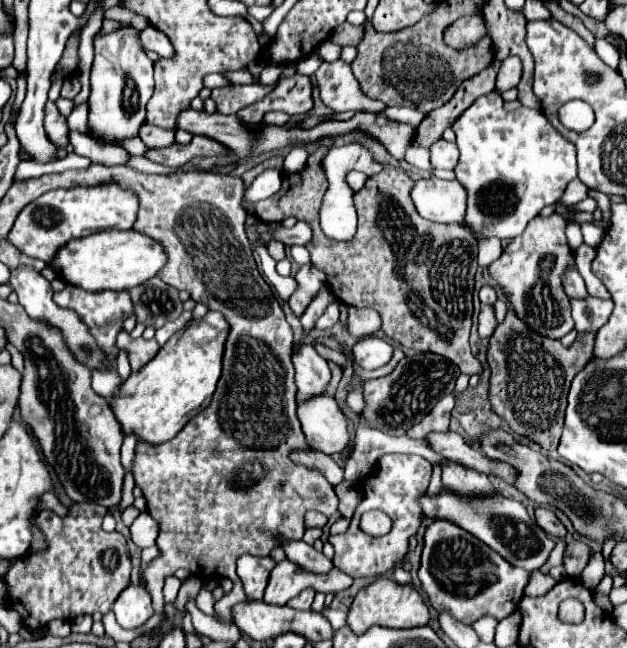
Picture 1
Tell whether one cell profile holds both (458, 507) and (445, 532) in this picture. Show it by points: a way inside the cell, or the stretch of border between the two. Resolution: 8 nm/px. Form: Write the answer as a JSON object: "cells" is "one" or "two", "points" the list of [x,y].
{"cells":"two","points":[[434,521],[451,521],[455,523],[455,526],[460,526],[463,530],[466,530],[469,534],[472,534],[497,552]]}

